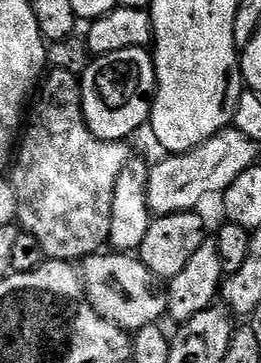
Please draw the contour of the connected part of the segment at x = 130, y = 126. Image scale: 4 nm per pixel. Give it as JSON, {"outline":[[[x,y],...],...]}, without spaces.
{"outline":[[[144,48],[115,50],[106,56],[90,59],[89,68],[79,76],[81,82],[81,105],[83,115],[91,134],[104,140],[128,141],[132,132],[149,124],[149,115],[153,112],[153,99],[157,96],[157,71],[153,57]]]}

